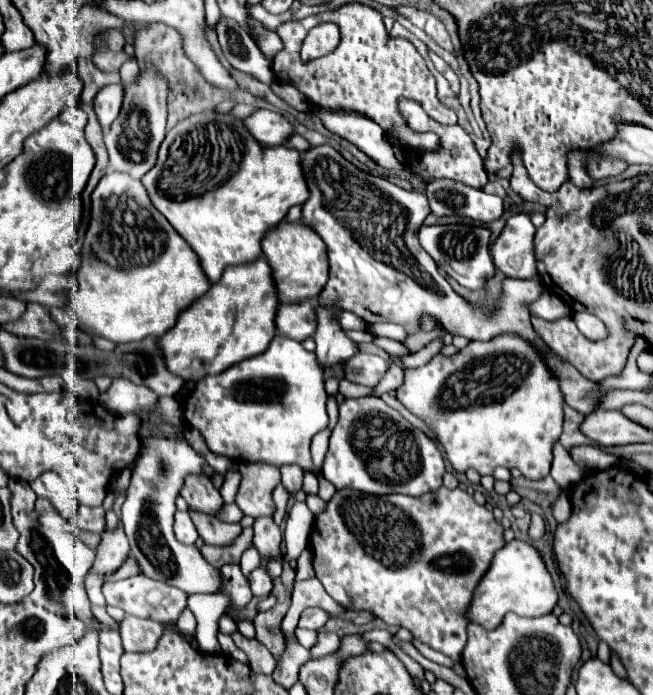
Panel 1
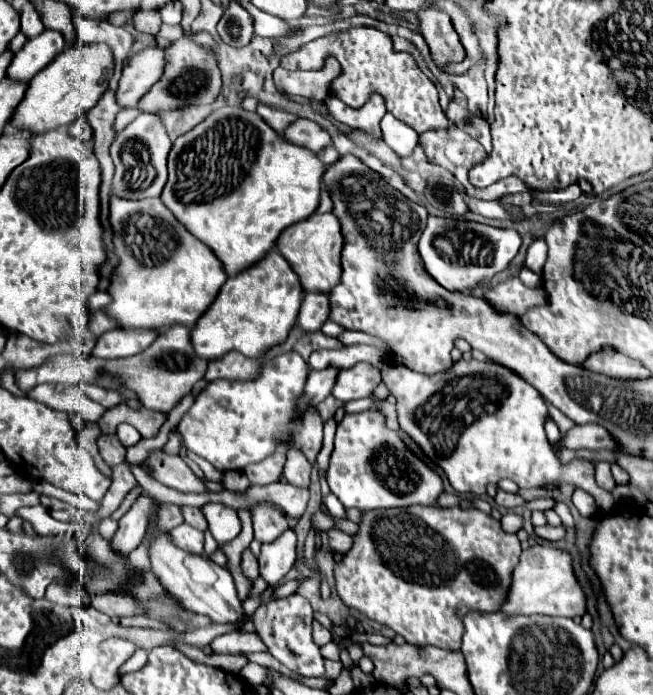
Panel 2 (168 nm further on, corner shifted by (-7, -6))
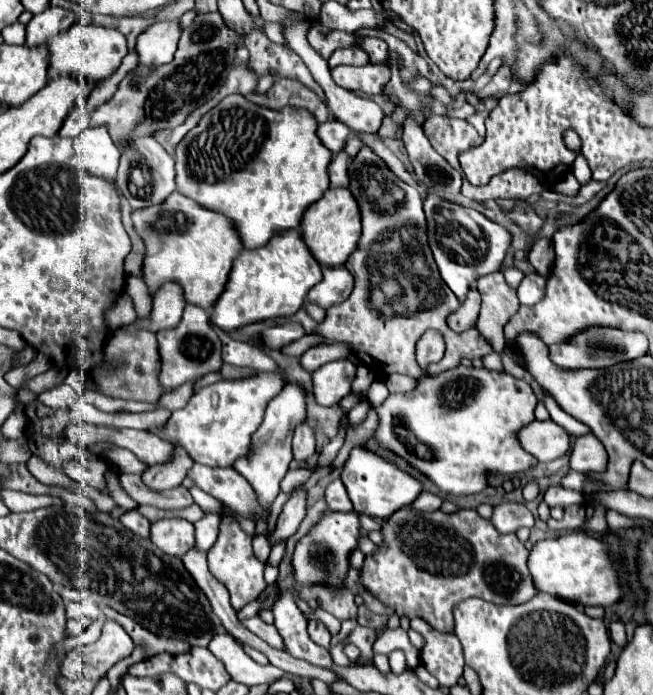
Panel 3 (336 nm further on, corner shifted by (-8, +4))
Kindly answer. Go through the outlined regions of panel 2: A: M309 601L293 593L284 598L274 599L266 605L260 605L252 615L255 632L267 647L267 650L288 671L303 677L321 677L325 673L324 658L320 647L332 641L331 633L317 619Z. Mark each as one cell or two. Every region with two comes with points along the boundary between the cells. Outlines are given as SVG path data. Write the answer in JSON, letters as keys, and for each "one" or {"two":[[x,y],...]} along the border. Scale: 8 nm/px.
{"A":{"two":[[313,618],[311,622],[311,635],[319,647]]}}

